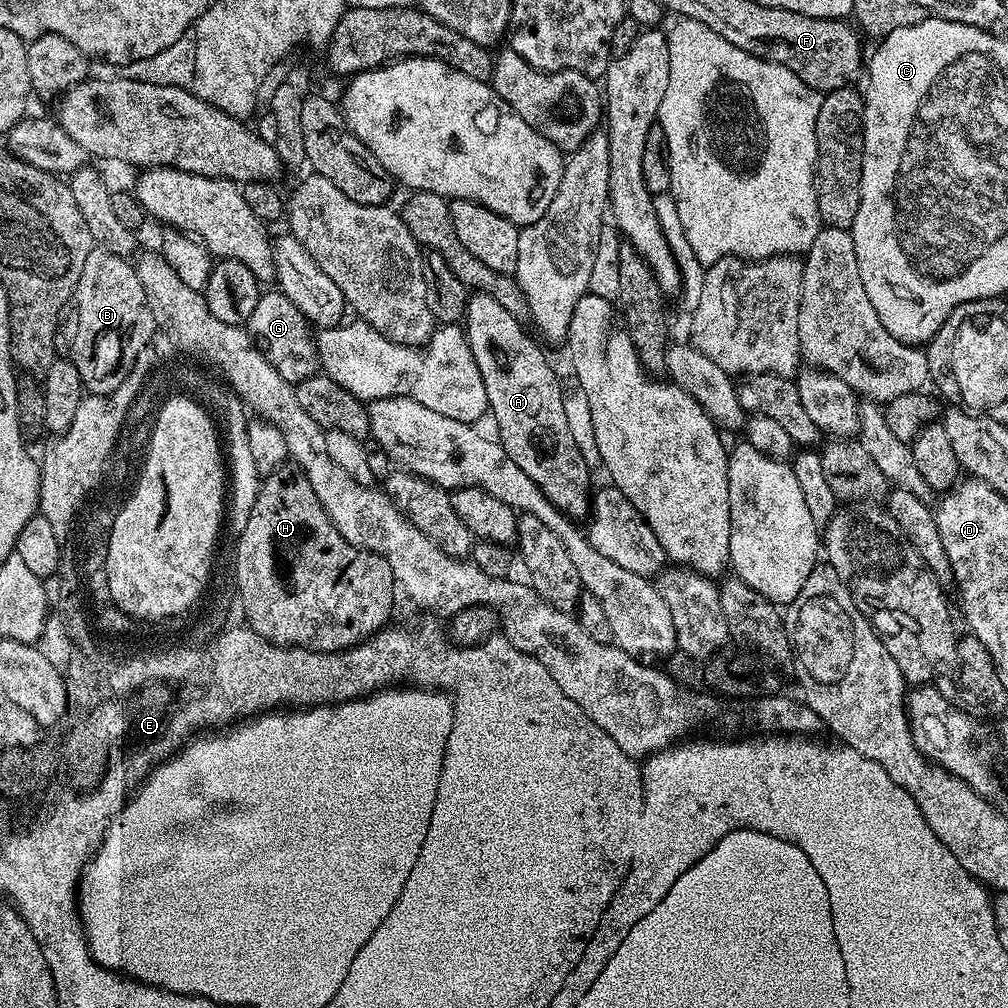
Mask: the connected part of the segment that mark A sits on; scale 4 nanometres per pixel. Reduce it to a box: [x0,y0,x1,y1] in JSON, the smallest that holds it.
[462,292,594,522]

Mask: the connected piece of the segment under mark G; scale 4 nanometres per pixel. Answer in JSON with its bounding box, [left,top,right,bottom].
[246,291,320,386]

